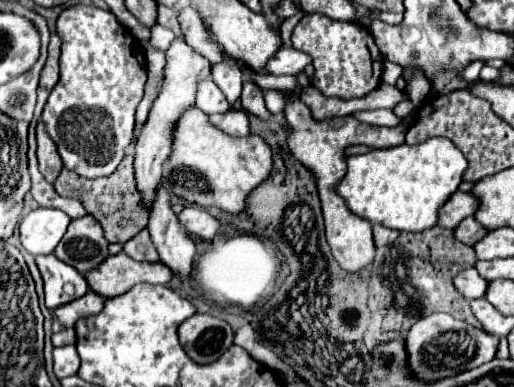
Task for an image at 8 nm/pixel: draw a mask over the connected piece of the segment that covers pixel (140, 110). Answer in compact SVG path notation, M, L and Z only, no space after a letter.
M148 45L148 48L145 51L146 61L148 61L148 81L146 81L146 91L144 91L144 97L140 101L136 109L136 129L134 142L137 141L139 130L140 130L140 121L146 121L146 115L154 103L154 99L158 97L158 89L160 89L160 81L162 81L162 75L164 75L164 63L166 63L166 55L164 51Z

